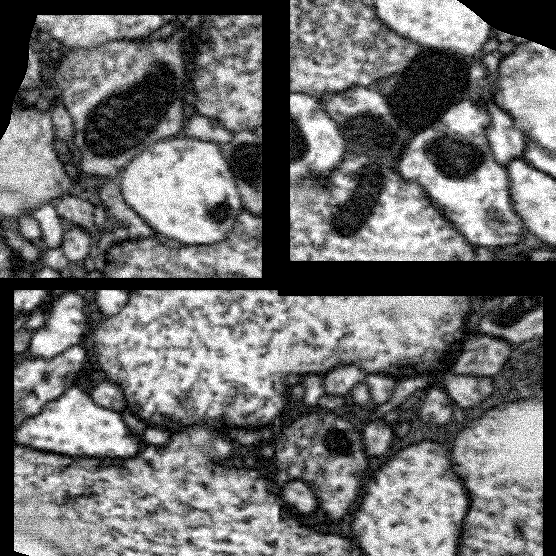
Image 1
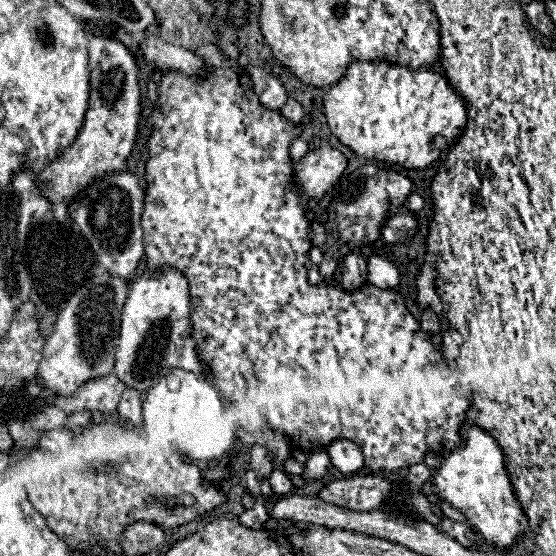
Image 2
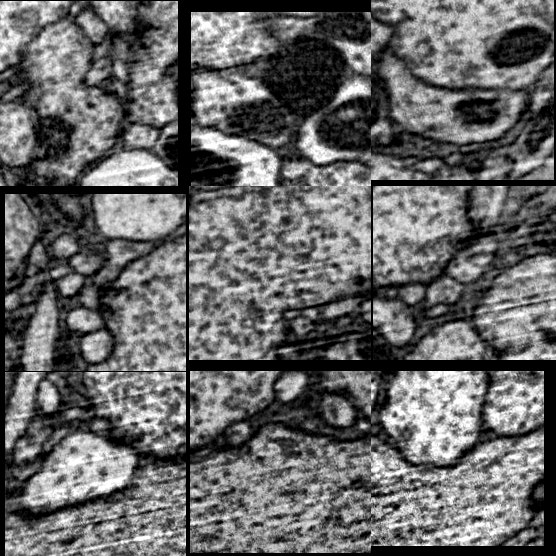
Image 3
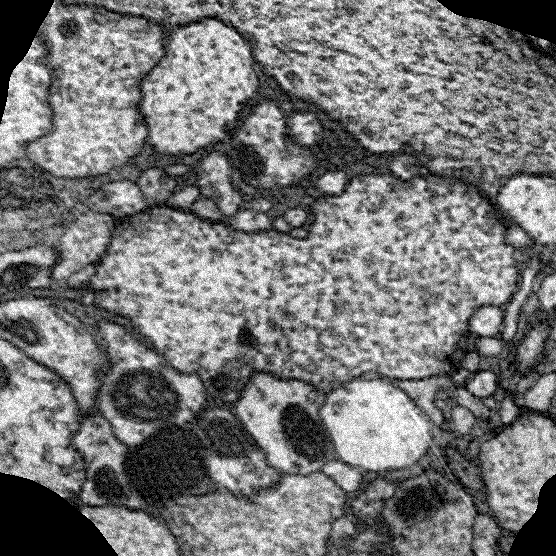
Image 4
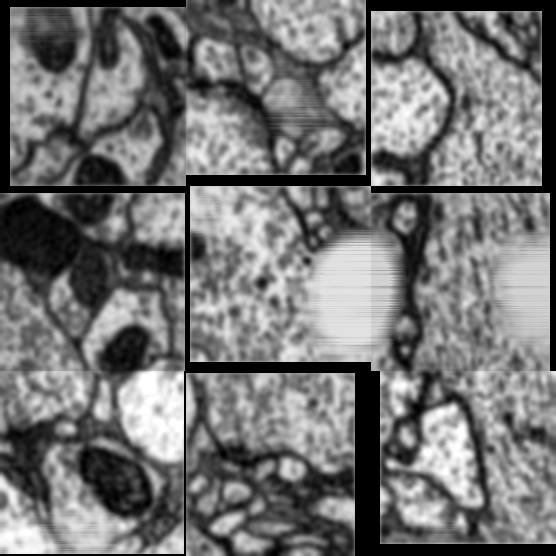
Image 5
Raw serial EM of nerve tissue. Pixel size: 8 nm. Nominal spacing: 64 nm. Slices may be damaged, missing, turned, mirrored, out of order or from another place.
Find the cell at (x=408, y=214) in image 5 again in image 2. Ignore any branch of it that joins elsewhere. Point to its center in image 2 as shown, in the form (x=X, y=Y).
(x=403, y=225)

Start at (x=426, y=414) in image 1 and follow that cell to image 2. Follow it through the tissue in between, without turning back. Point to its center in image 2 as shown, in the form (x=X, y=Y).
(x=292, y=111)

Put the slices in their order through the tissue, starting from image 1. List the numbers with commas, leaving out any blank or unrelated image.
1, 5, 4, 3, 2

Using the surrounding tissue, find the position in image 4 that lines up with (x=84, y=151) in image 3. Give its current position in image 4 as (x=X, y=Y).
(x=396, y=482)

